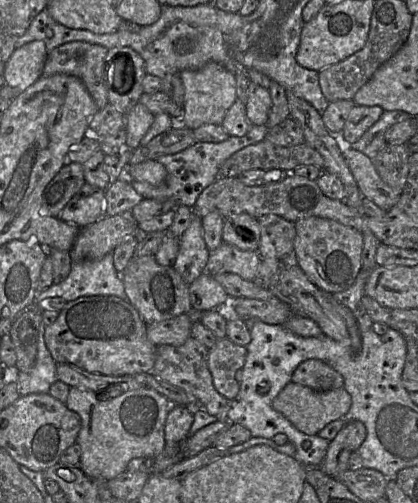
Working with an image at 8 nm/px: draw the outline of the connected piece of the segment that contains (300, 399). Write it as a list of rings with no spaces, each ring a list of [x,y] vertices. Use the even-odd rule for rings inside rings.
[[[291,381],[276,396],[273,407],[301,432],[307,435],[315,435],[328,423],[343,418],[349,411],[351,403],[352,398],[344,388],[316,391]]]

